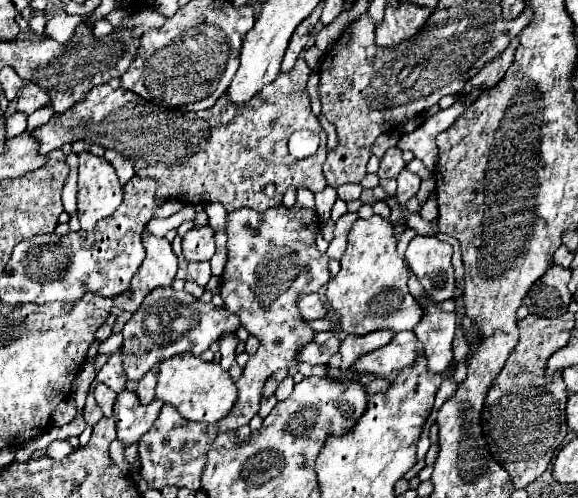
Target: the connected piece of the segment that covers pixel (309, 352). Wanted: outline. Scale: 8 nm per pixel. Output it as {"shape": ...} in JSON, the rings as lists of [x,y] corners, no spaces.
{"shape":[[[328,338],[324,344],[306,344],[300,350],[300,362],[308,362],[308,364],[326,364],[328,358],[332,354],[336,354],[340,348],[340,340],[338,338]]]}

